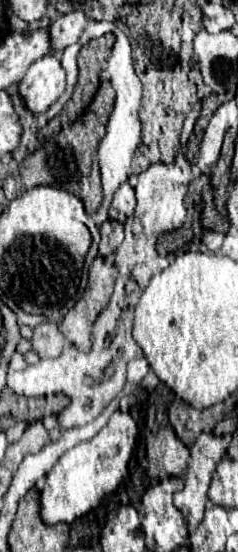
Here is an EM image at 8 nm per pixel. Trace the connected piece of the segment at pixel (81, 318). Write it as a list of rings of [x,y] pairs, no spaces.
[[[97,256],[89,268],[89,290],[83,292],[81,300],[71,312],[67,312],[59,326],[63,336],[81,352],[89,352],[93,348],[93,324],[109,304],[115,278],[117,268],[103,256]]]

